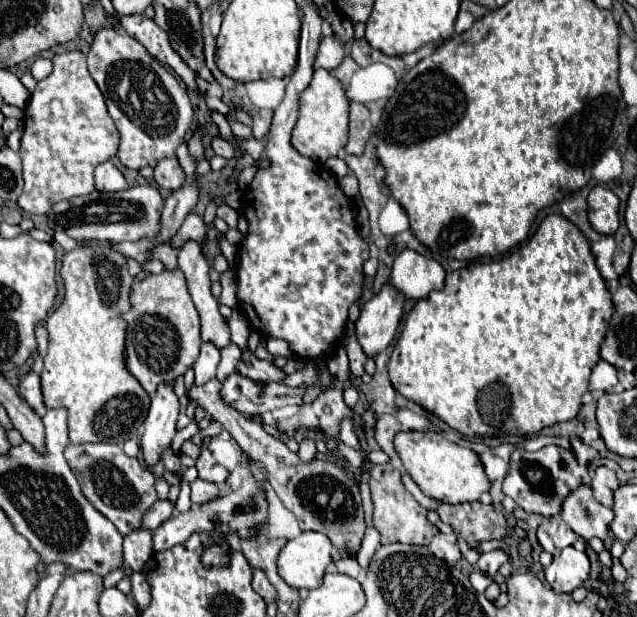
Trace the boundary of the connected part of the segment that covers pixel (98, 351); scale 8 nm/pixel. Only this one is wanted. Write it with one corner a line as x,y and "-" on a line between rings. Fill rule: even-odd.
96,244
68,252
62,260
60,276
64,278
66,290
64,302
46,318
46,330
50,334
50,340
42,370
44,406
68,410
68,432
72,444
84,442
124,444
128,438
138,434
138,428
142,426
150,406
148,394
124,366
126,322
122,320
120,314
130,308
128,292
134,278
128,274
126,258
120,252
112,248
100,248

